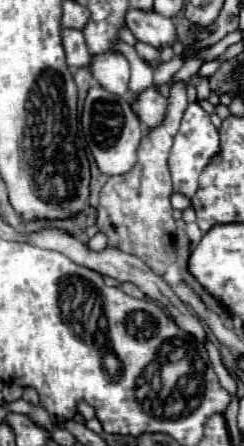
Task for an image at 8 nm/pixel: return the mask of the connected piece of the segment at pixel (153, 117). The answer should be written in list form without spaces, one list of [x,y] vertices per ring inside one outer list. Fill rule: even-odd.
[[[151,85],[149,89],[133,97],[131,109],[135,111],[143,125],[157,127],[157,123],[161,123],[161,115],[165,115],[165,97],[159,93],[155,85]]]

